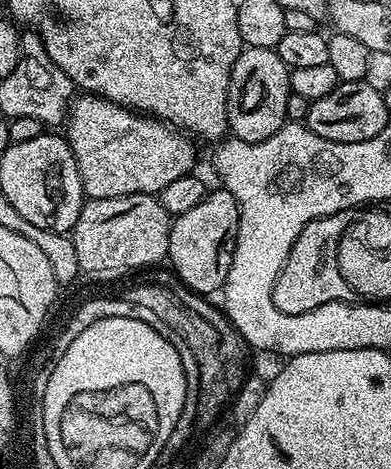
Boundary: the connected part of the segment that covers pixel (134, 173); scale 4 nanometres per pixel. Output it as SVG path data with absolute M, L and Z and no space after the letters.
M75 96L68 106L64 136L80 171L83 194L91 201L123 197L129 193L157 195L164 187L168 187L168 183L187 176L193 170L190 168L194 165L195 142L185 132L167 127L156 117L128 109L125 105L117 105L115 101L107 101L105 97Z

